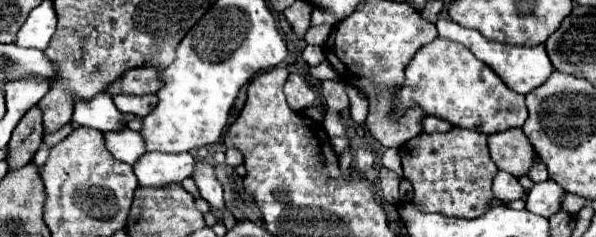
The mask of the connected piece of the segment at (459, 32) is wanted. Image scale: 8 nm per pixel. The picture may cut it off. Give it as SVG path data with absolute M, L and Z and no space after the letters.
M439 19L437 21L437 29L439 29L439 37L463 43L477 59L481 59L485 65L489 65L503 79L503 83L509 89L513 89L513 91L521 93L521 95L527 95L529 91L533 91L535 87L545 83L549 79L549 75L555 71L551 61L549 61L549 57L547 57L547 51L545 51L543 43L537 45L537 47L535 45L533 47L525 47L525 45L497 43L497 41L491 41L491 39L483 37L477 29L461 27L455 21L451 21L451 19Z

